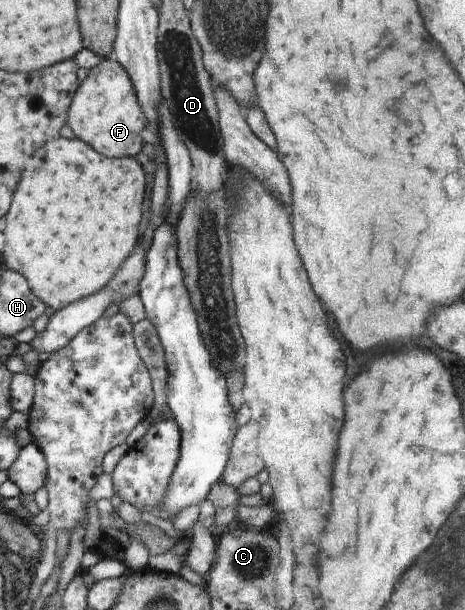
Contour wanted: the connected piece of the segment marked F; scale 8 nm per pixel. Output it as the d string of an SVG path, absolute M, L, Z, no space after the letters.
M116 58L103 59L81 84L70 111L69 126L76 136L110 158L136 158L145 141L140 132L146 126L146 116L130 79L129 72Z

